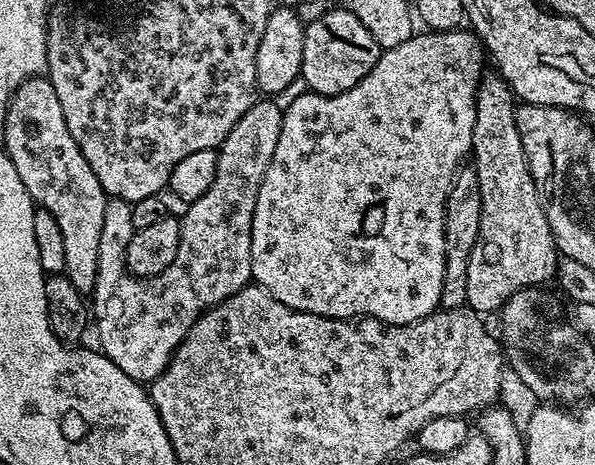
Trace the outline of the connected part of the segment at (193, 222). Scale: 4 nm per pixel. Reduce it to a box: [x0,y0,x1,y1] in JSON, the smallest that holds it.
[93,101,284,385]

